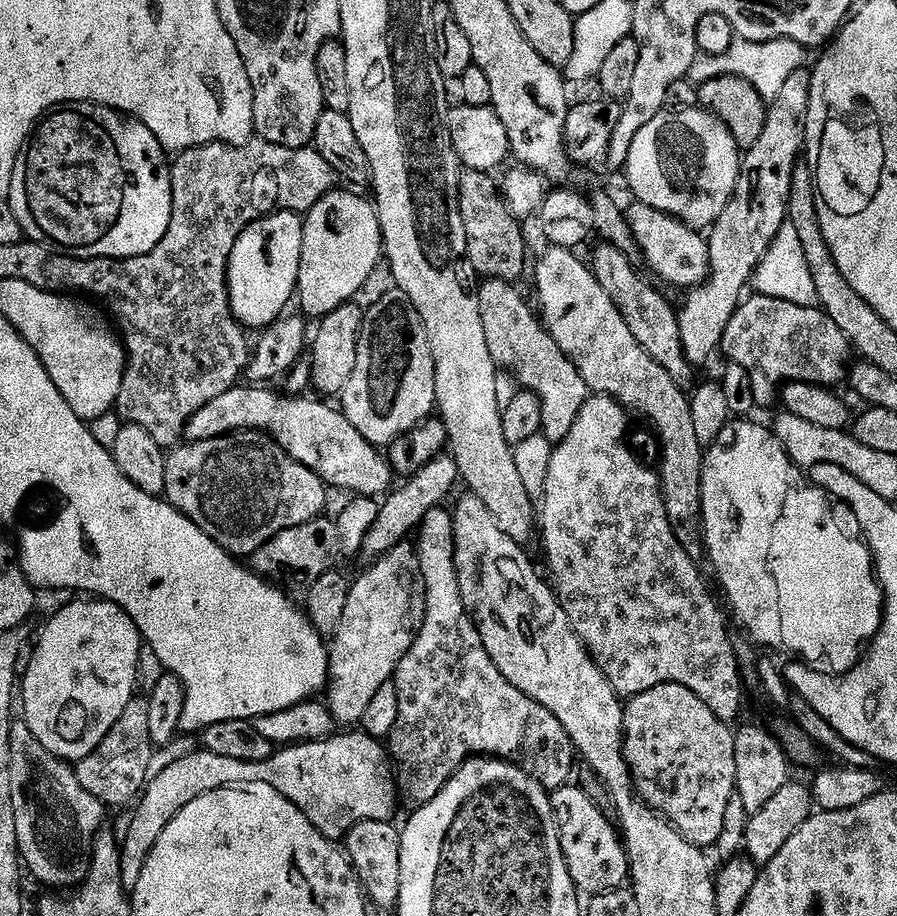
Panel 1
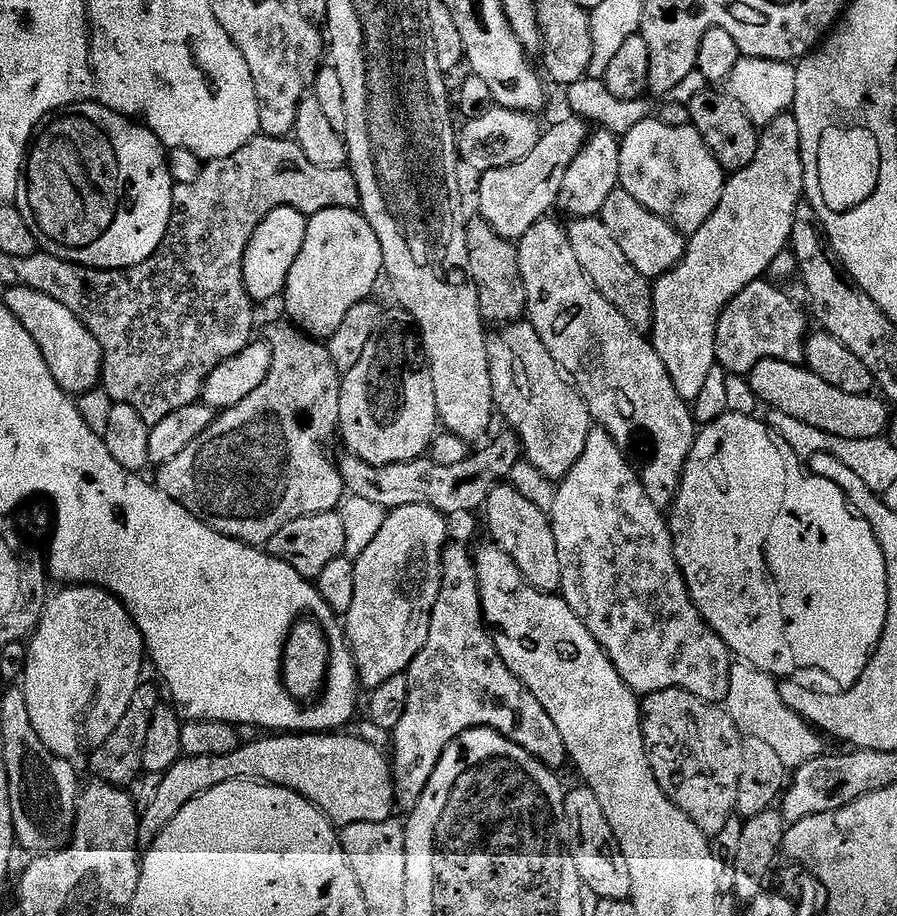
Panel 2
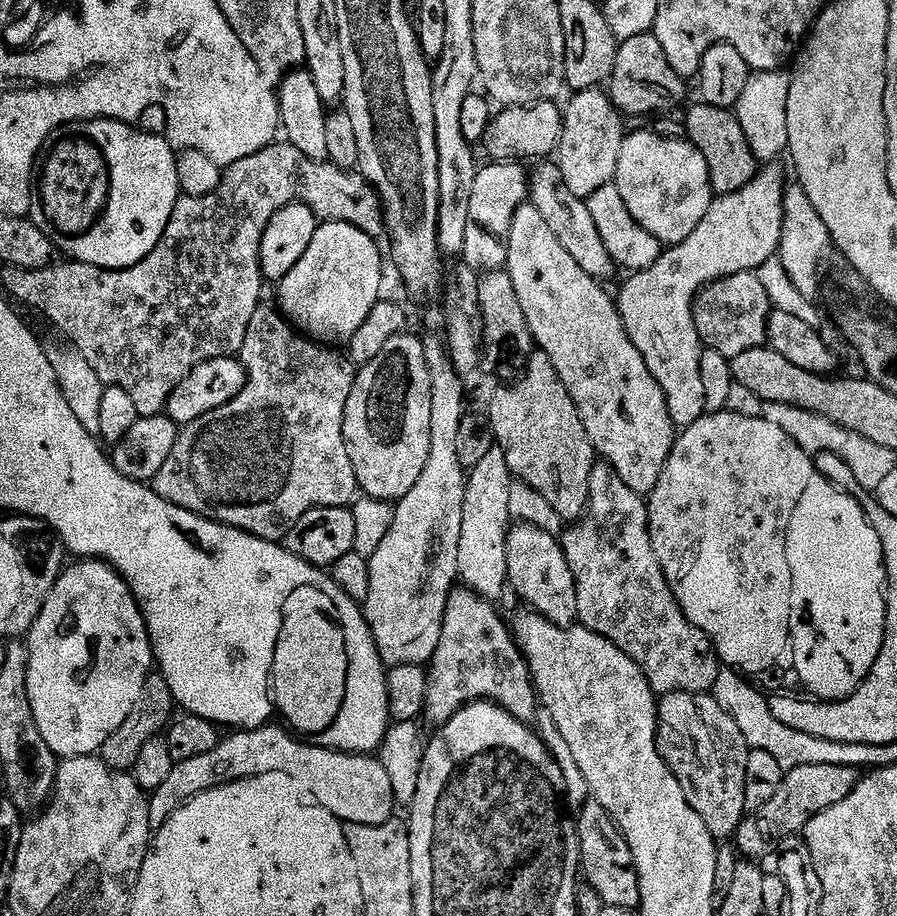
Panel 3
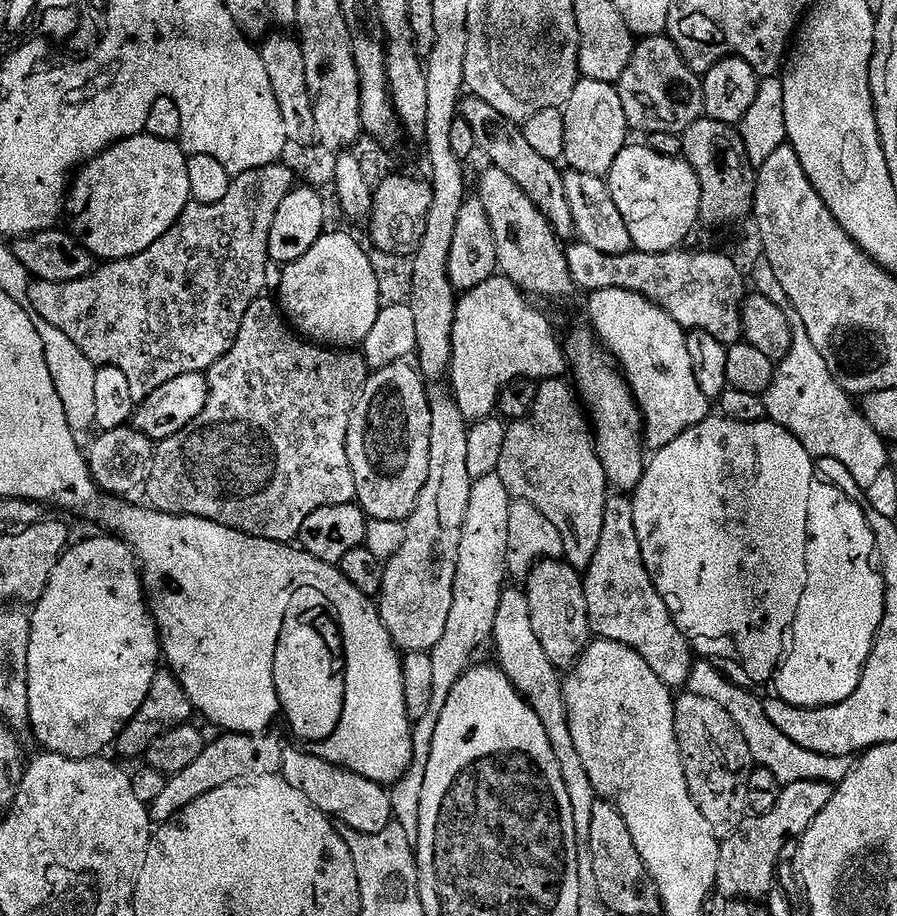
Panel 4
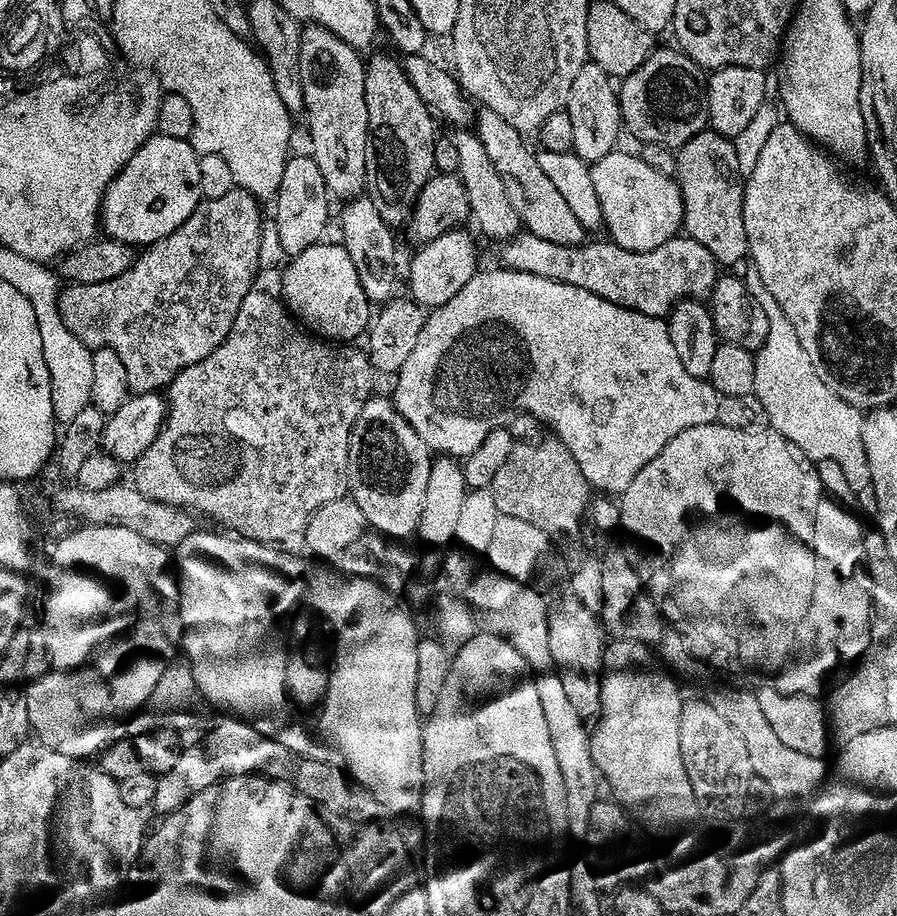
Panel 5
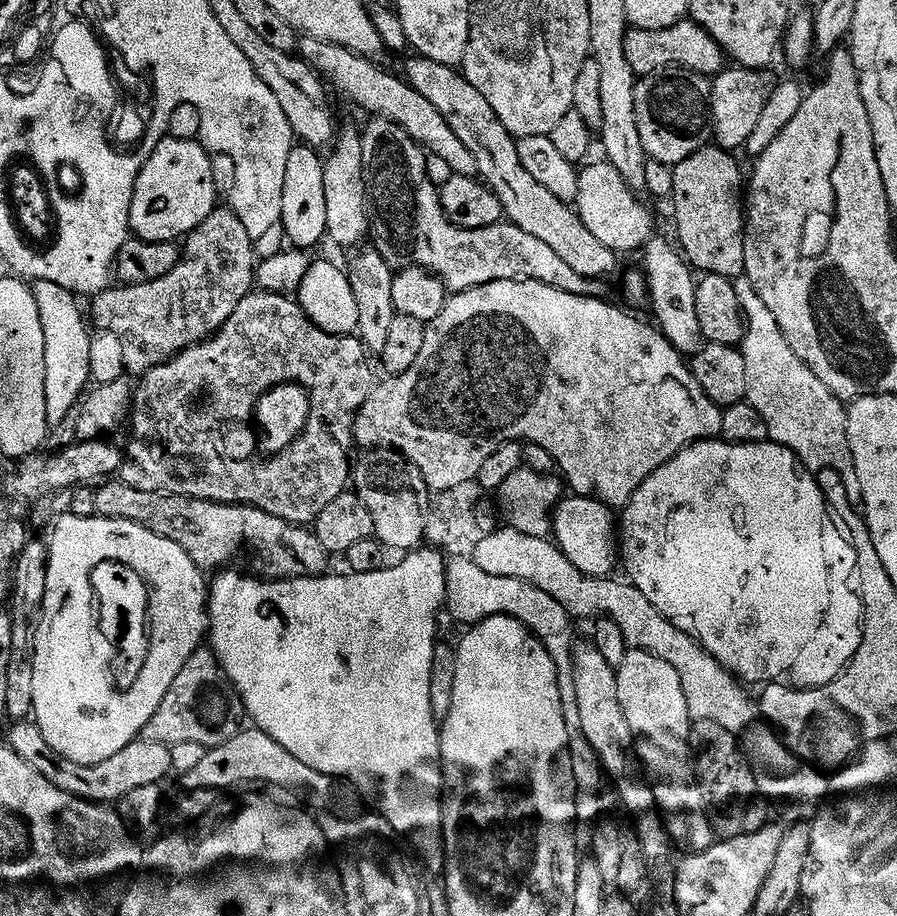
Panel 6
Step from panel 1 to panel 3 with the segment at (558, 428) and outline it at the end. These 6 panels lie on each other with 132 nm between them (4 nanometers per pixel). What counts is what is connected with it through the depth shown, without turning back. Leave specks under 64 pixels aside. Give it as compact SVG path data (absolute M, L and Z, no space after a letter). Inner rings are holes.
M536 350L515 383L500 387L504 388L493 394L486 415L513 477L538 490L565 522L579 521L588 510L590 478L598 457L570 390L554 370L554 362Z

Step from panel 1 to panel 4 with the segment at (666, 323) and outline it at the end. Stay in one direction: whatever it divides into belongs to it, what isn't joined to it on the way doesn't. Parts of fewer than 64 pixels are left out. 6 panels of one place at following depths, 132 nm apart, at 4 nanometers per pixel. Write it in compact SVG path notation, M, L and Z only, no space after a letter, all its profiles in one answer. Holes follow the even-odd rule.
M465 95L460 101L459 115L470 126L470 130L474 130L477 149L488 155L487 163L505 174L510 174L510 178L514 178L514 182L522 186L526 198L530 198L530 202L538 206L538 210L544 215L546 222L550 222L561 241L571 241L576 236L576 226L570 212L570 202L566 200L564 172L556 169L559 168L557 161L542 158L542 154L538 154L538 150L534 150L534 146L526 142L523 127L502 118L502 114L498 114L498 110L490 106L490 102L482 102L482 98Z

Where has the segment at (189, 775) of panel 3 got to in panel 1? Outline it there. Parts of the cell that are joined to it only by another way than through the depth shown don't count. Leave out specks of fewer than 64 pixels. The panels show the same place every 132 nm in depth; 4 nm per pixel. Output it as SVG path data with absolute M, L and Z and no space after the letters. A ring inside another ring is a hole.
M335 734L323 740L309 740L308 743L295 743L273 751L270 758L262 762L238 762L238 758L222 758L222 754L214 754L207 750L197 750L186 758L178 758L169 768L162 770L158 778L149 780L138 803L136 813L128 824L128 833L122 836L120 844L120 881L125 890L138 886L138 878L142 874L142 866L146 866L146 858L150 858L150 850L158 842L162 830L176 817L178 810L190 806L194 798L202 798L202 794L210 794L219 788L234 788L246 782L266 782L266 786L274 786L278 794L285 796L321 834L328 840L340 842L348 832L358 826L358 822L367 820L391 821L398 809L398 793L394 765L386 751L385 745L377 737L367 734L360 736L342 736Z

